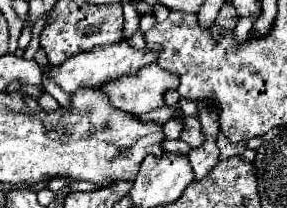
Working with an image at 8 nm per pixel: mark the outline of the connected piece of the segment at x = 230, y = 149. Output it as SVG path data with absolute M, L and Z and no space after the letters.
M220 136L220 138L218 138L218 148L220 148L220 160L224 160L224 158L240 156L240 154L244 152L246 144L230 144L230 142L226 142L224 136Z

